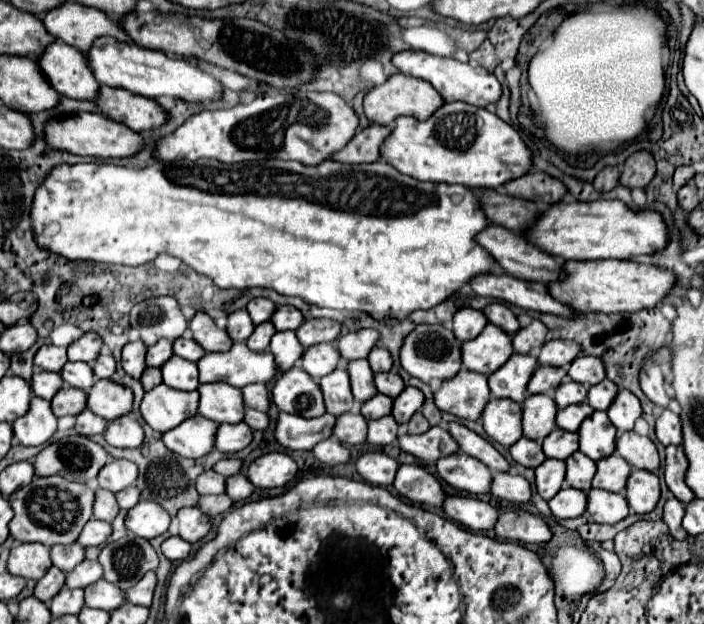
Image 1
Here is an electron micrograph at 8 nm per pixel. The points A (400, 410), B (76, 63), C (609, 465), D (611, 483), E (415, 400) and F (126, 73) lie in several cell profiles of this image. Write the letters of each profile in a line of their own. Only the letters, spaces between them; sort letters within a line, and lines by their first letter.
A E
B
C D
F

